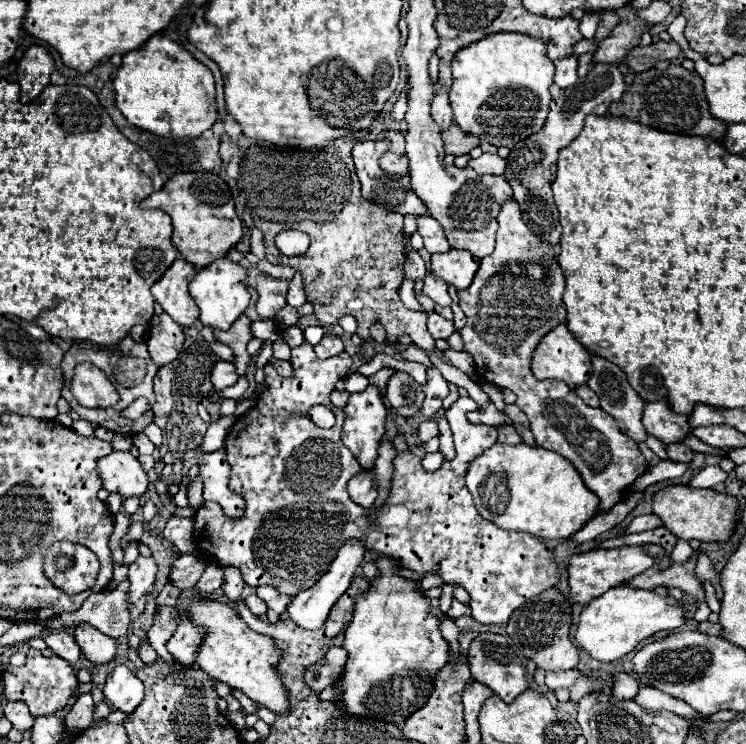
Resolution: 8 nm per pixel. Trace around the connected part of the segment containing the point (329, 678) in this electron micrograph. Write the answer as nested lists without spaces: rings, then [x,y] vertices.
[[[344,647],[328,649],[326,657],[320,663],[314,663],[306,671],[306,675],[304,675],[306,685],[310,685],[310,689],[314,689],[318,693],[324,691],[326,687],[332,687],[342,677],[346,661],[348,661],[348,653]]]

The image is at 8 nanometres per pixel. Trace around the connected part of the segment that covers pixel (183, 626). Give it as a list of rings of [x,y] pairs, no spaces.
[[[184,619],[178,625],[172,639],[166,643],[166,647],[168,647],[168,651],[172,653],[174,659],[178,659],[184,665],[190,665],[190,663],[194,663],[198,647],[202,645],[204,633],[206,631],[202,627],[194,625],[190,619]]]

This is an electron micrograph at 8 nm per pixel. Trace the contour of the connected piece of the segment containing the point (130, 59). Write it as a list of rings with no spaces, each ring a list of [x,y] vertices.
[[[164,35],[150,37],[140,49],[122,57],[114,91],[116,107],[128,123],[160,137],[200,137],[218,117],[214,75],[182,45]]]

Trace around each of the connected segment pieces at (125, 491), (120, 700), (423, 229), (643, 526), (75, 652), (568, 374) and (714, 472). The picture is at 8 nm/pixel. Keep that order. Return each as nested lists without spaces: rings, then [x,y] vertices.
[[[112,451],[108,457],[102,457],[102,461],[98,461],[98,473],[104,489],[120,493],[124,499],[142,497],[150,483],[140,461],[130,455],[130,451]]]
[[[118,665],[110,671],[102,693],[114,711],[130,715],[144,697],[144,685],[128,667]]]
[[[432,217],[418,219],[418,233],[424,237],[424,247],[428,253],[446,253],[450,249],[442,225]]]
[[[640,515],[640,517],[634,517],[630,527],[628,527],[628,533],[638,533],[638,531],[648,531],[648,529],[656,529],[660,527],[660,519],[656,515]]]
[[[60,631],[60,633],[48,633],[44,637],[46,645],[62,659],[66,659],[68,663],[76,663],[80,657],[82,657],[82,651],[78,649],[74,637],[66,631]]]
[[[564,323],[548,331],[532,353],[532,373],[536,379],[560,379],[568,387],[586,385],[590,379],[590,353],[568,331]]]
[[[714,465],[714,467],[704,467],[702,471],[698,471],[692,479],[690,479],[690,485],[696,487],[696,489],[702,489],[702,487],[714,487],[718,483],[724,483],[726,481],[726,473]]]

